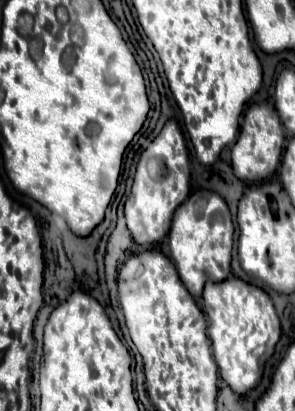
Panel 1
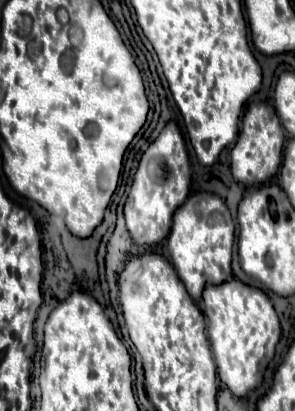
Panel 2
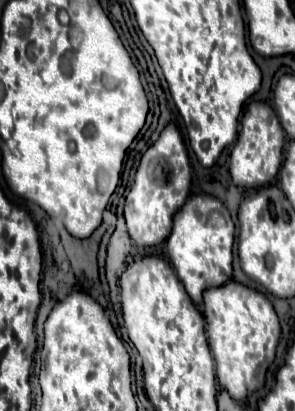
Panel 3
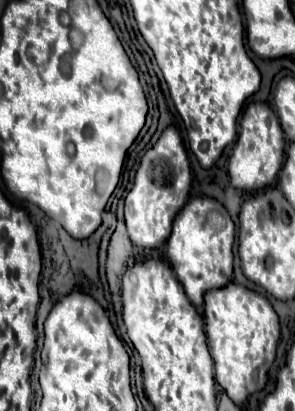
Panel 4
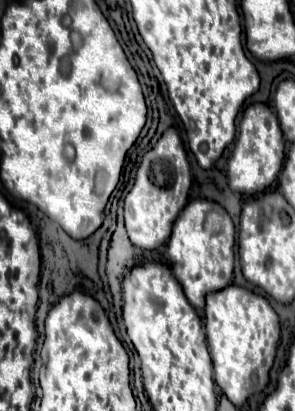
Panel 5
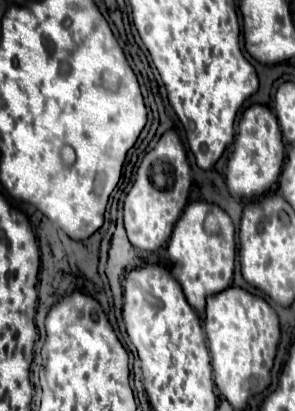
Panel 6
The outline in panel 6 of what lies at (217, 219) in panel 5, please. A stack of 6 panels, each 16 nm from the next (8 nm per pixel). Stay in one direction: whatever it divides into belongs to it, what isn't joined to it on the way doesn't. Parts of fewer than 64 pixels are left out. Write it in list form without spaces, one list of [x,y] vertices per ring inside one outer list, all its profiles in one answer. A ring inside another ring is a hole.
[[[206,202],[188,204],[184,216],[180,216],[180,220],[176,222],[166,252],[170,262],[170,274],[182,286],[188,304],[198,312],[198,316],[204,316],[206,298],[220,294],[232,284],[236,242],[230,216],[214,204]]]

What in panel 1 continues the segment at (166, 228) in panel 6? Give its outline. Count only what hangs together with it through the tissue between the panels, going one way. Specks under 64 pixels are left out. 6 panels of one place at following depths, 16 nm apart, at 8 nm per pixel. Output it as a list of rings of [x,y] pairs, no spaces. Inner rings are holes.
[[[168,120],[158,138],[144,150],[140,156],[134,184],[124,204],[124,214],[128,222],[128,230],[136,244],[158,244],[168,232],[172,224],[172,216],[176,208],[188,198],[190,192],[190,166],[188,166],[188,150],[186,140],[174,120]]]

